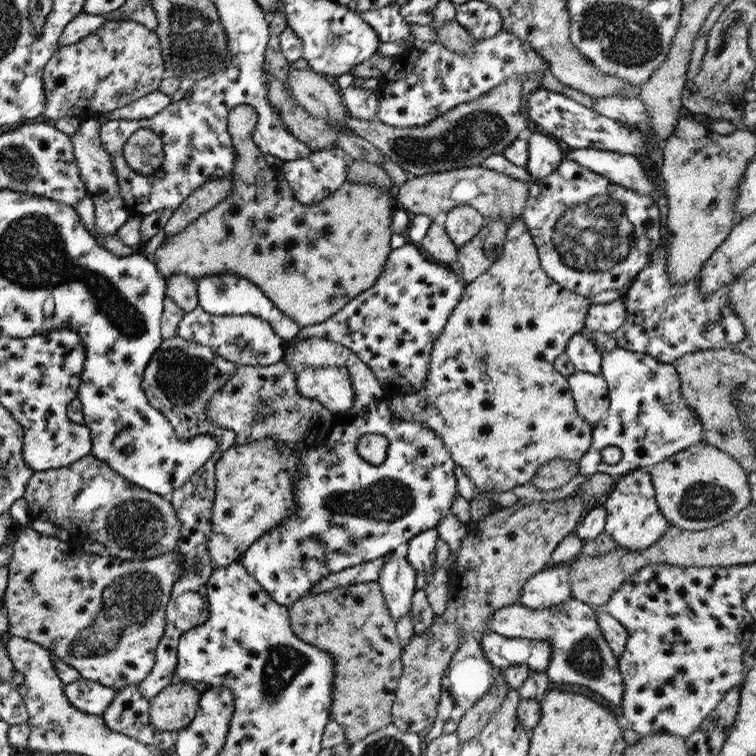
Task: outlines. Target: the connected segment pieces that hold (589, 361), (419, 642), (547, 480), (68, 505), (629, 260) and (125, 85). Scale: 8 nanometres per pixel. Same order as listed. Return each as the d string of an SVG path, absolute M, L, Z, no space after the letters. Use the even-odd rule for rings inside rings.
M582 331L577 332L568 341L565 354L574 366L575 371L600 376L601 354L592 339Z
M604 473L589 475L586 481L579 485L574 498L566 497L553 502L534 502L528 506L520 504L506 506L506 508L500 506L480 519L479 522L471 520L464 522L463 528L466 529L466 536L462 538L460 546L457 548L456 562L446 567L446 574L449 576L446 610L440 616L433 618L432 625L425 632L418 634L418 636L412 636L409 643L401 651L403 669L391 710L394 725L400 730L423 734L434 724L442 692L442 677L451 658L460 646L461 632L467 632L476 641L480 640L482 634L490 633L489 618L491 618L492 613L505 606L518 604L525 582L528 582L542 569L550 566L552 553L560 541L570 533L575 532L576 525L584 515L584 506L588 499L608 494L615 485L616 478Z
M555 458L545 462L530 481L538 490L547 492L556 490L570 482L579 473L579 464L568 459Z
M94 455L62 468L34 472L23 497L32 519L47 520L100 542L112 556L136 561L168 554L177 548L181 524L171 500L143 490Z
M563 161L556 170L552 171L546 178L534 183L527 182L529 195L524 205L520 218L525 222L526 228L532 235L534 244L536 245L542 270L554 282L560 283L560 286L586 297L594 297L604 290L622 289L628 286L634 277L642 270L651 259L651 252L663 242L664 232L662 232L662 218L660 218L660 208L658 202L648 195L641 195L633 190L623 187L621 184L610 182L604 175L596 174L591 170L580 166L580 164L572 161Z
M127 20L108 21L80 42L62 46L46 63L43 72L46 106L44 116L58 120L64 116L76 116L80 120L97 119L98 116L128 106L147 94L159 90L165 76L160 37L154 30Z

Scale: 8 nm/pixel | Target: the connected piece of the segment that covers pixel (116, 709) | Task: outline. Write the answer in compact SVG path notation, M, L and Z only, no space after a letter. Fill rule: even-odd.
M140 684L126 685L100 715L109 730L159 749L174 748L174 732L156 730L149 721L150 708L151 701L142 696Z

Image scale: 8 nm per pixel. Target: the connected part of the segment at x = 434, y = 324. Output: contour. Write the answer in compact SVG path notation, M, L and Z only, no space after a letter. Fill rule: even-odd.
M406 243L390 251L374 288L356 295L328 321L301 327L294 339L318 337L340 343L372 370L386 396L414 394L424 389L432 346L460 302L465 285L455 266L432 262L419 245Z

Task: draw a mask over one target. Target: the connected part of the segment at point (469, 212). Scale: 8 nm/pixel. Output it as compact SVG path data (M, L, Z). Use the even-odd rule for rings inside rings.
M458 205L441 218L450 240L458 247L470 242L482 230L486 219L470 205Z

